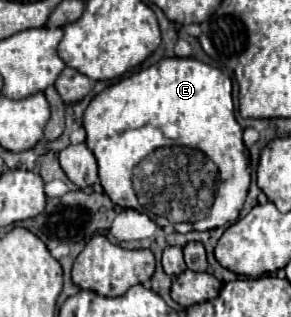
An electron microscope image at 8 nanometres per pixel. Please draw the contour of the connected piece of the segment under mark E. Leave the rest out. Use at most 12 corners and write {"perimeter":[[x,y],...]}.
{"perimeter":[[162,58],[94,96],[104,192],[176,232],[250,186],[232,82]]}

